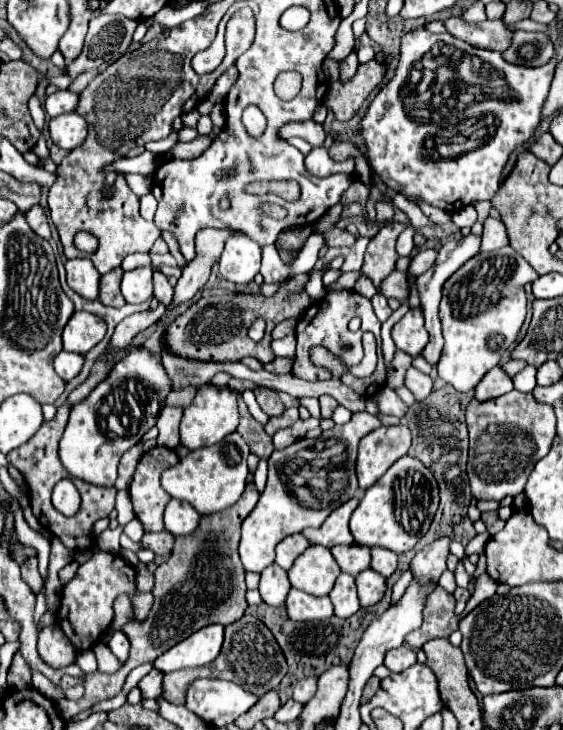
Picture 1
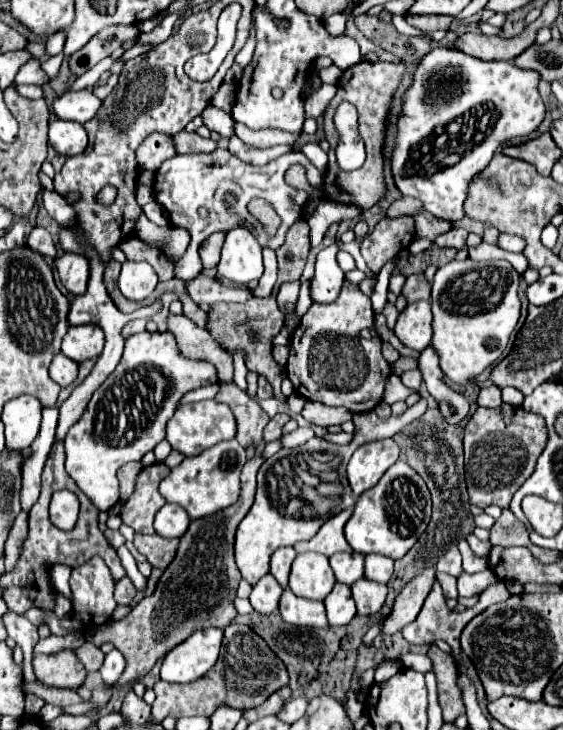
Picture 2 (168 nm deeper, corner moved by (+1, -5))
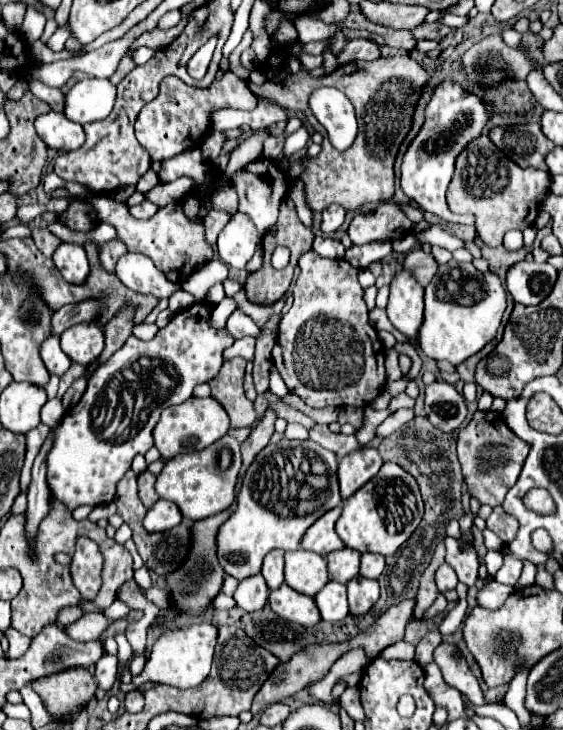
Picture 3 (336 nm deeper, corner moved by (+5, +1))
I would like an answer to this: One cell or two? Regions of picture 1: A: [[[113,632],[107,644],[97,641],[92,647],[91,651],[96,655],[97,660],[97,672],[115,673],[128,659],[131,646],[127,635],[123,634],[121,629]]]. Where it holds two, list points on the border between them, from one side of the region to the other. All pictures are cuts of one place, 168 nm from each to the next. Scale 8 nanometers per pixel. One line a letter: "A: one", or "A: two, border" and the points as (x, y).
A: two, border (107, 644), (106, 646), (122, 664)

